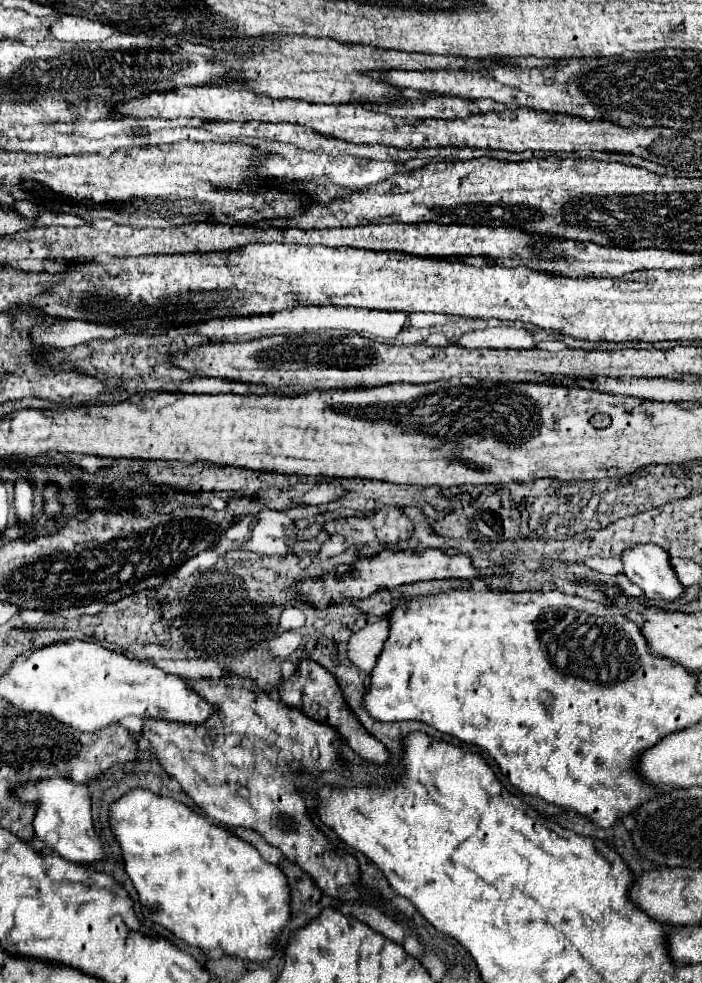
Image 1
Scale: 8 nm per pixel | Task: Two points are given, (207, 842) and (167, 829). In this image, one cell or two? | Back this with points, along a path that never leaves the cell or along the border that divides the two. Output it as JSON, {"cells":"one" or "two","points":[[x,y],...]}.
{"cells":"one","points":[[188,838]]}

